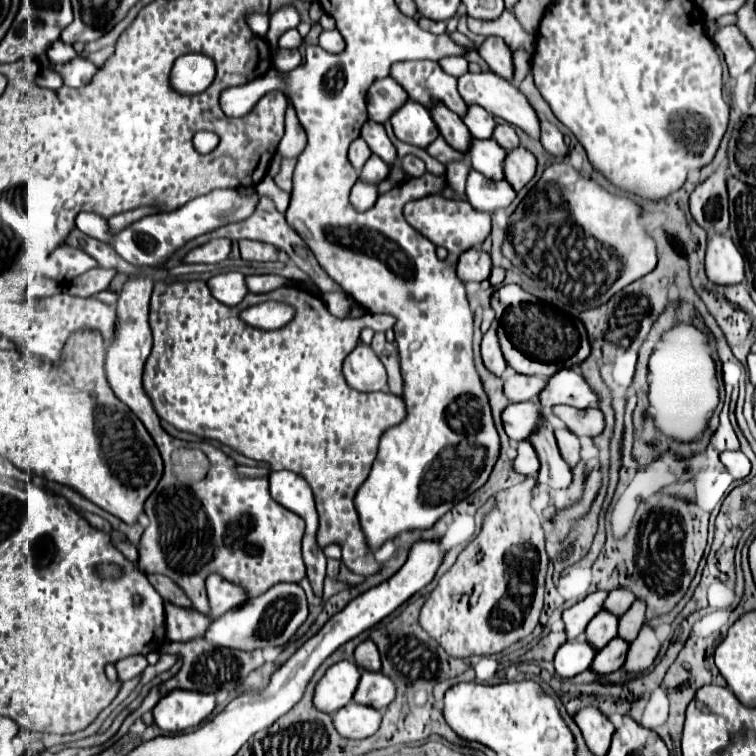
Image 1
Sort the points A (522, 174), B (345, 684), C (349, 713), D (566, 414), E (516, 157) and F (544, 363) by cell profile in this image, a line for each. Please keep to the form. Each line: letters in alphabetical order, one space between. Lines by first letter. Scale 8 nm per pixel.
A E
B
C
D
F

